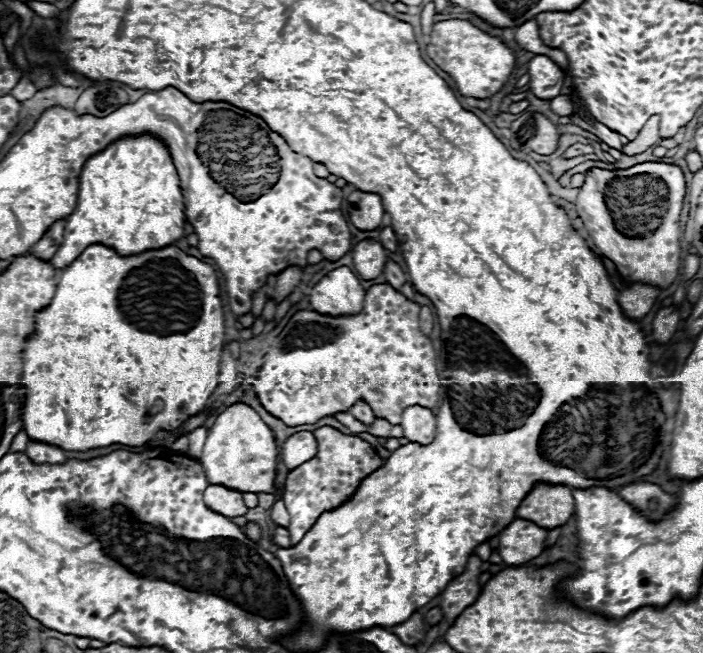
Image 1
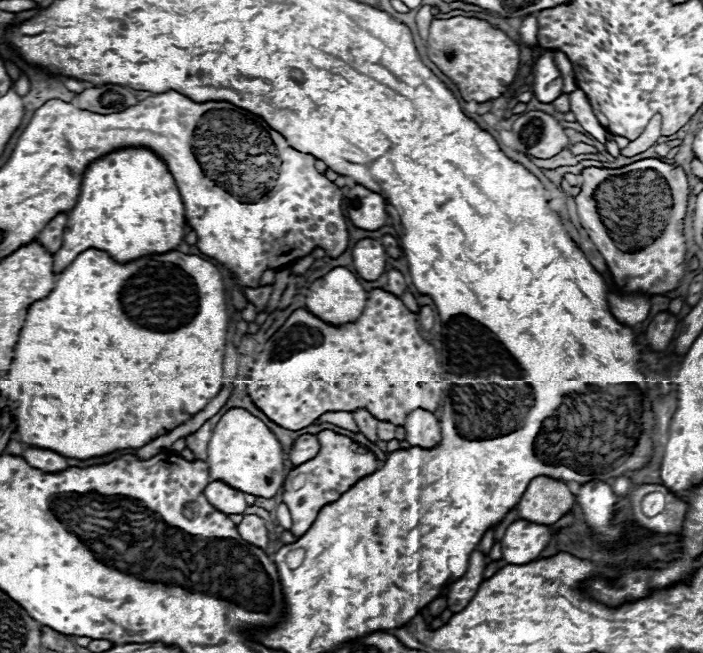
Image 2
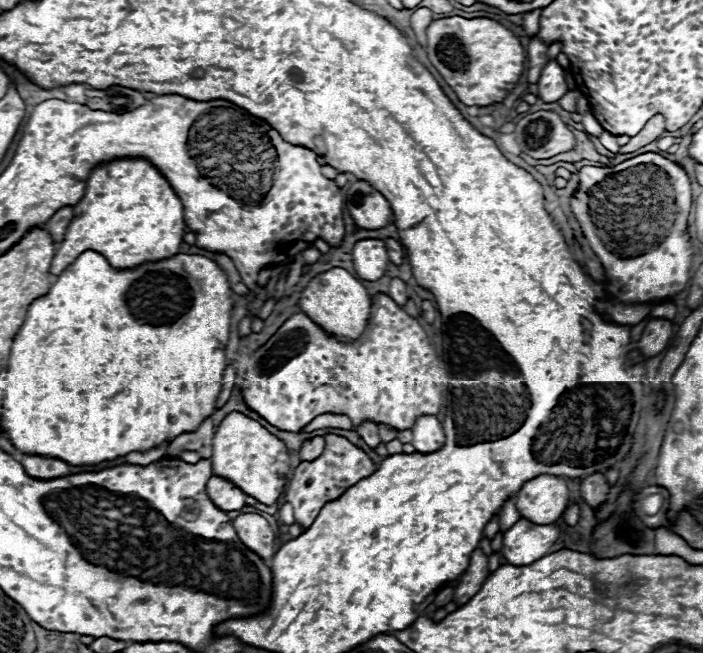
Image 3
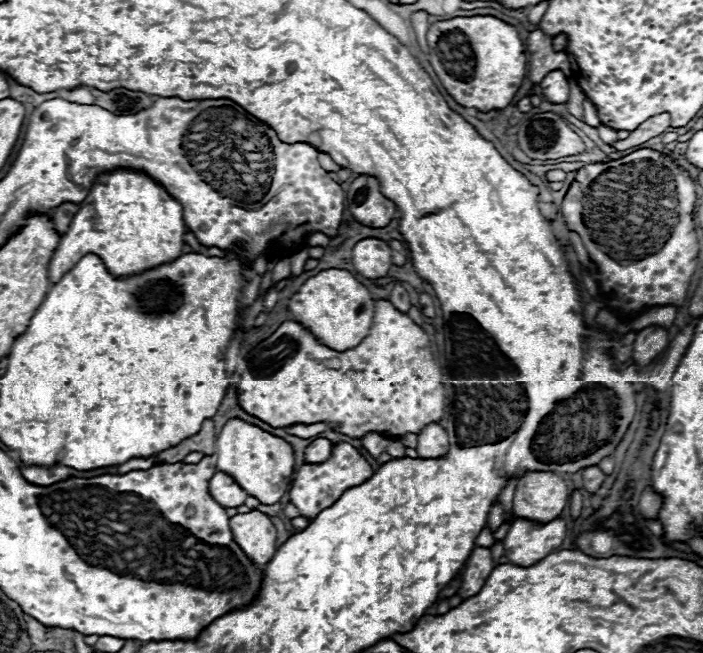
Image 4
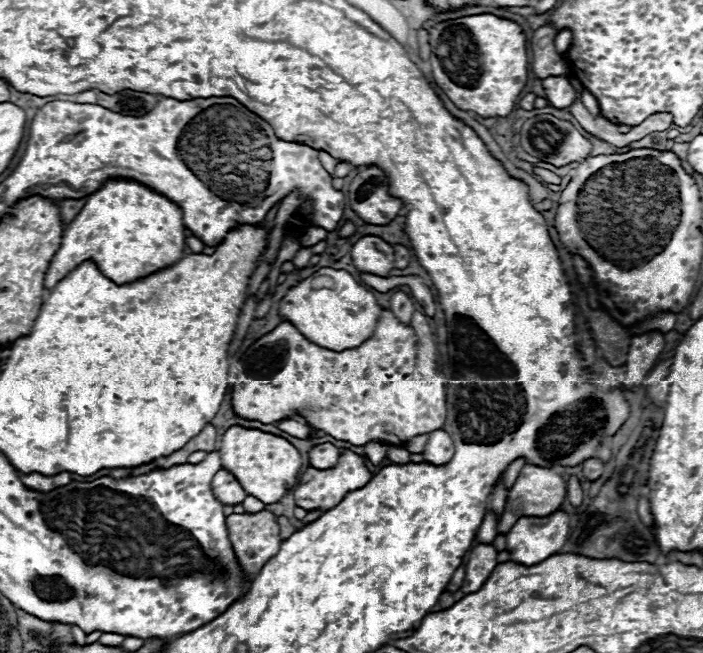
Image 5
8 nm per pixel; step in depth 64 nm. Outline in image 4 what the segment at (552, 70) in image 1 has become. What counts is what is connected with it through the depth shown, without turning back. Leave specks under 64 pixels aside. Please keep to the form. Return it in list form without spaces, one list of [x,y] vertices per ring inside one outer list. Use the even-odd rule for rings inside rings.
[[[560,70],[550,72],[542,82],[540,82],[544,100],[552,102],[552,104],[564,104],[568,100],[570,88],[568,88],[568,80]]]

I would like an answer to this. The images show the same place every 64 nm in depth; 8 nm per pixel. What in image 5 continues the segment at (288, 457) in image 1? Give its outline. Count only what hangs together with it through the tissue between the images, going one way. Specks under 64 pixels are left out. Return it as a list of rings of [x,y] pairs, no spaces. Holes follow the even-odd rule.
[[[326,442],[326,444],[312,446],[312,450],[308,452],[308,460],[310,460],[310,466],[324,470],[324,468],[332,468],[336,464],[338,454],[340,454],[340,450]]]

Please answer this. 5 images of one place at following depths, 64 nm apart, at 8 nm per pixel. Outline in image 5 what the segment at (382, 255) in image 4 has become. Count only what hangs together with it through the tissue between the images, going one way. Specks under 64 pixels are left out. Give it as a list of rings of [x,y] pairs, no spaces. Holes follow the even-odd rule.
[[[364,236],[352,246],[352,262],[360,272],[388,276],[394,268],[394,248],[378,236]]]

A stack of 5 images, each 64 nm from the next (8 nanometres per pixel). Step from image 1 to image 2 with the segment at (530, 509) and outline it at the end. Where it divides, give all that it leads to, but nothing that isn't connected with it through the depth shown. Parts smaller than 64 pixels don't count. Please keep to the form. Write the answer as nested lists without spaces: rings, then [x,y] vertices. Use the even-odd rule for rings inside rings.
[[[540,476],[528,484],[516,510],[520,518],[526,518],[542,526],[552,526],[562,516],[566,516],[572,510],[572,506],[574,494],[564,482]]]

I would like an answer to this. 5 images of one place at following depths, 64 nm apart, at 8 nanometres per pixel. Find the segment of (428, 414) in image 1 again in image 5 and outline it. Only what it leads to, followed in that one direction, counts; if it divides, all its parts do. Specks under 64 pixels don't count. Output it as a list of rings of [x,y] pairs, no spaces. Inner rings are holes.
[[[442,428],[430,432],[422,456],[424,456],[426,462],[432,462],[432,464],[446,464],[446,462],[454,456],[454,444],[452,444],[450,434],[444,432]]]

